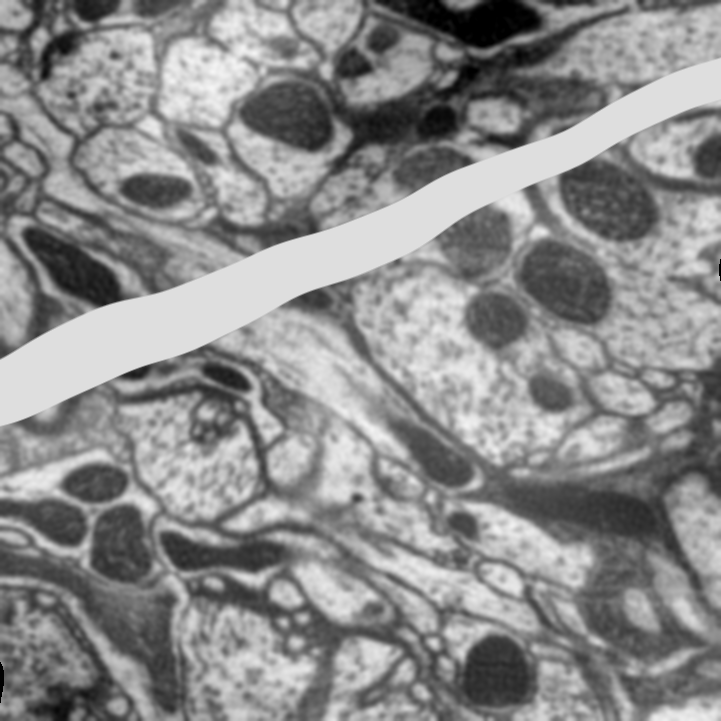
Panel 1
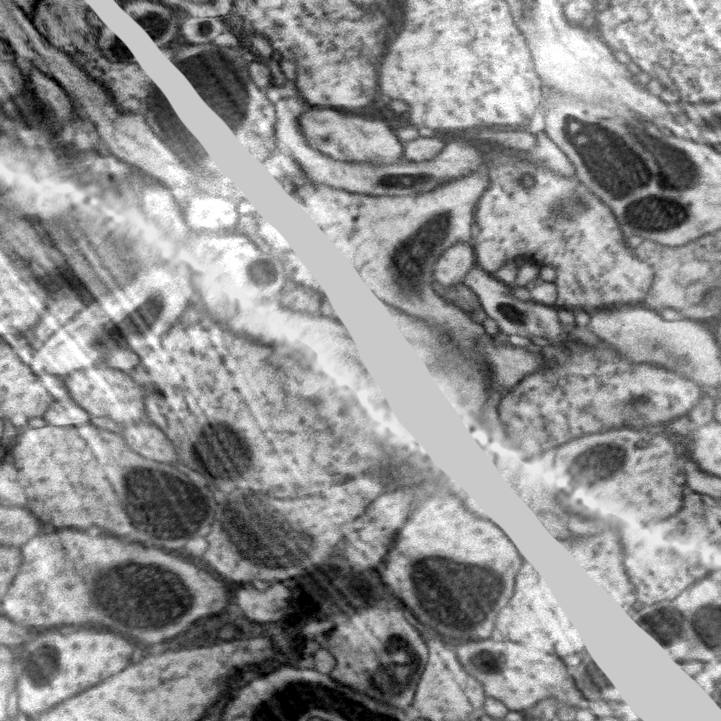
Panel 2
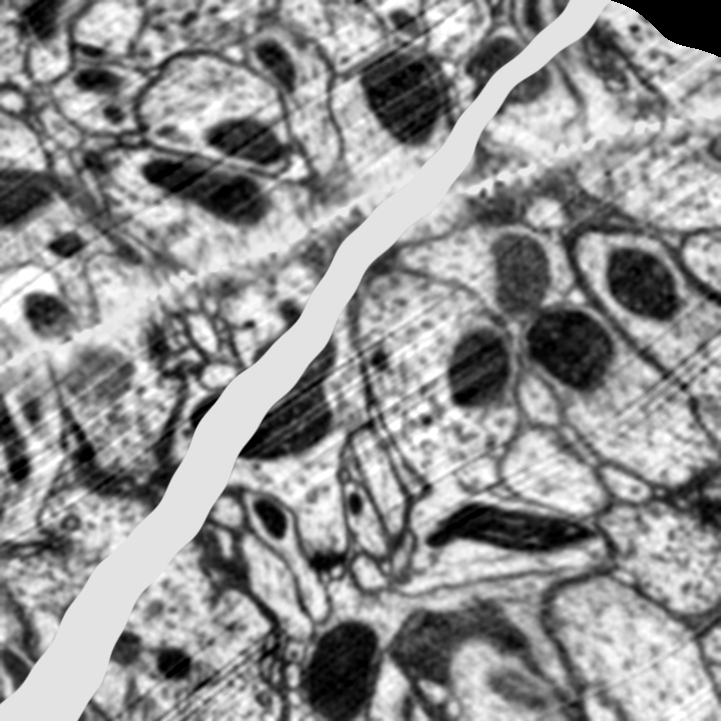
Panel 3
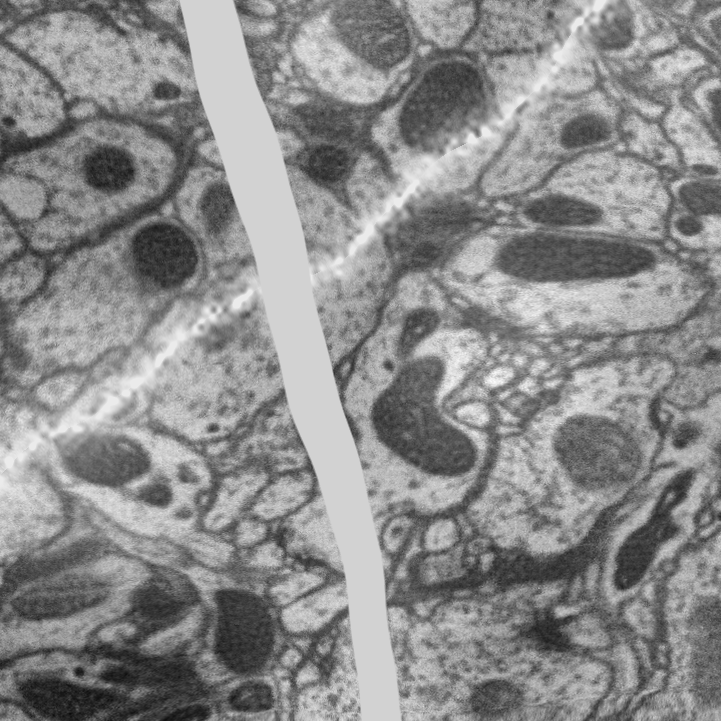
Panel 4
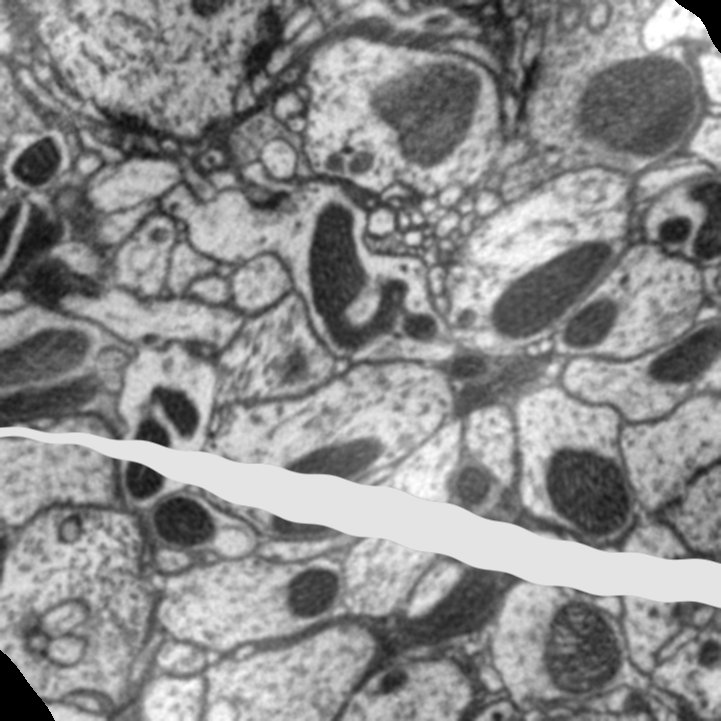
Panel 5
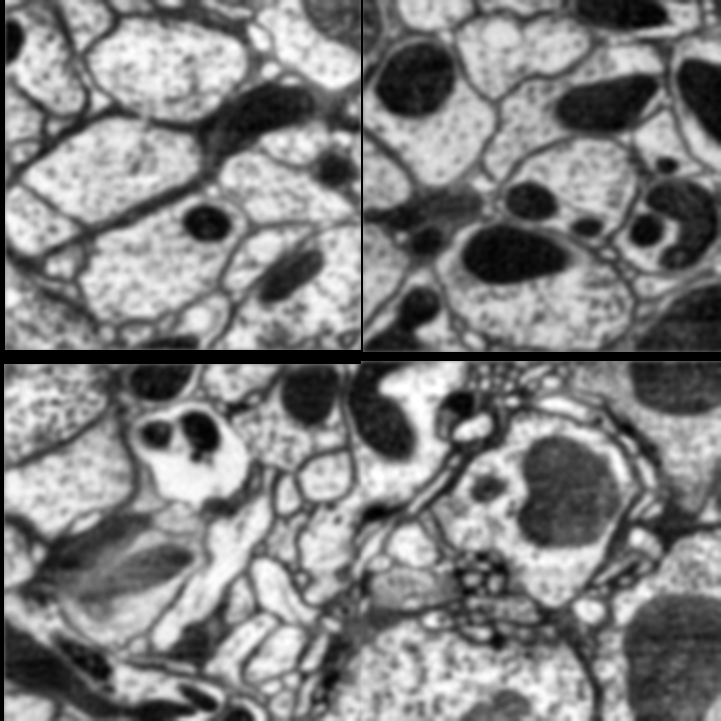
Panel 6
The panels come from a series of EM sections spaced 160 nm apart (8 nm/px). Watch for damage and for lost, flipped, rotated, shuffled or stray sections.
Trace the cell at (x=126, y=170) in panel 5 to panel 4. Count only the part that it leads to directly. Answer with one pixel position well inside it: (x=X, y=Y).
(x=314, y=615)

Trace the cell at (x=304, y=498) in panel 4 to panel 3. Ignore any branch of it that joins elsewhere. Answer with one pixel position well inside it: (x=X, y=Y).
(x=360, y=515)

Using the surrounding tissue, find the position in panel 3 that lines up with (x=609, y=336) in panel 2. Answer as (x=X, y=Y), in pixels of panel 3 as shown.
(x=155, y=244)

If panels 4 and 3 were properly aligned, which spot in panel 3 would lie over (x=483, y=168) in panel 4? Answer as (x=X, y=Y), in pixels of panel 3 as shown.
(x=342, y=135)

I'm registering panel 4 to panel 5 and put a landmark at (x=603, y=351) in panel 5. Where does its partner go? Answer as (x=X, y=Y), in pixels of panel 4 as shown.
(x=542, y=180)

